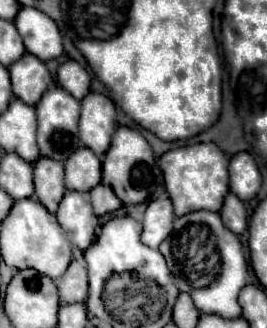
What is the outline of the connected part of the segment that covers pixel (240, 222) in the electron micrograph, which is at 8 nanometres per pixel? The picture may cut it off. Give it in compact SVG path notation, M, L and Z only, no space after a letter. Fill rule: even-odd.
M228 193L226 195L226 201L224 201L224 207L220 209L220 215L222 215L222 221L226 221L226 227L238 235L244 233L248 221L246 221L246 209L242 205L242 201L234 195L234 193Z

